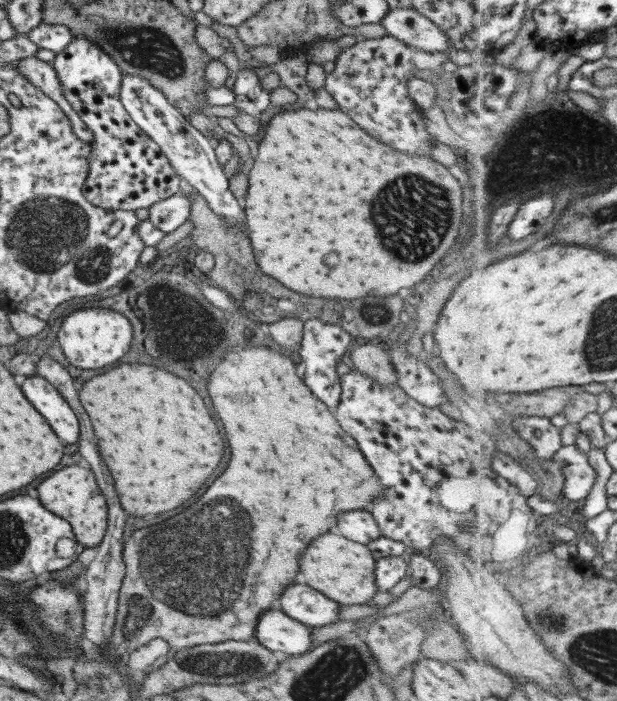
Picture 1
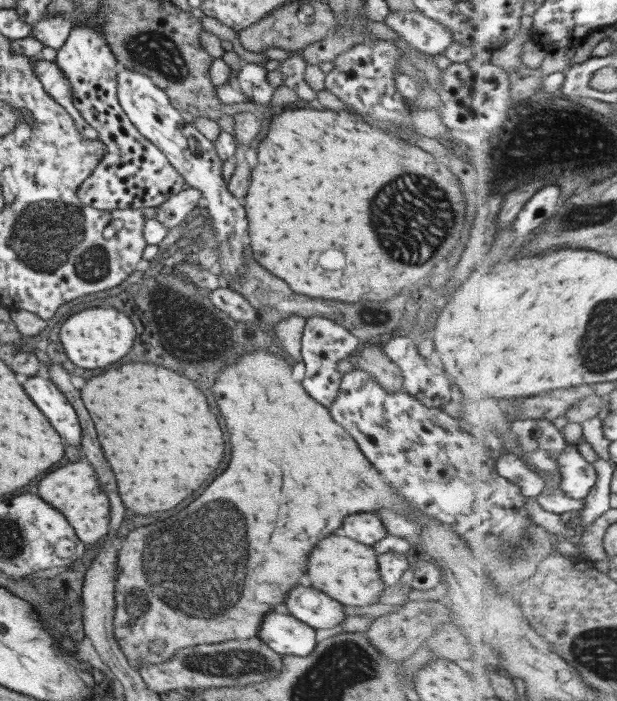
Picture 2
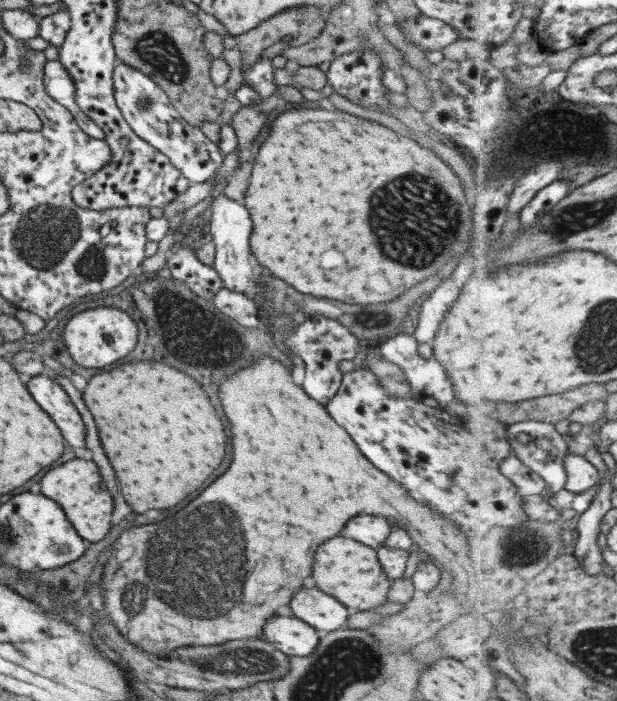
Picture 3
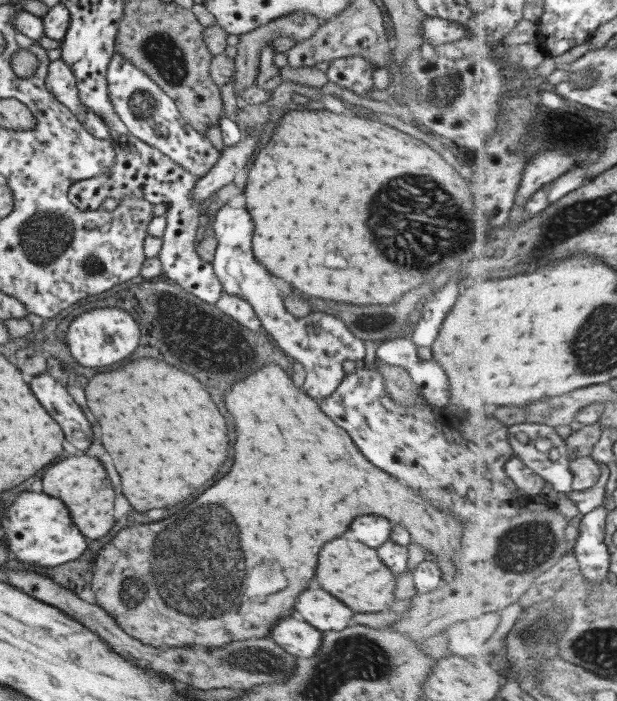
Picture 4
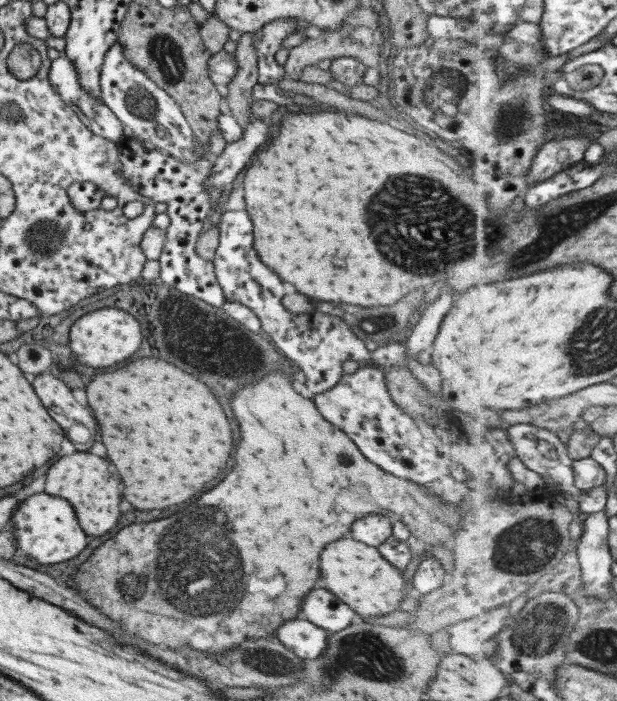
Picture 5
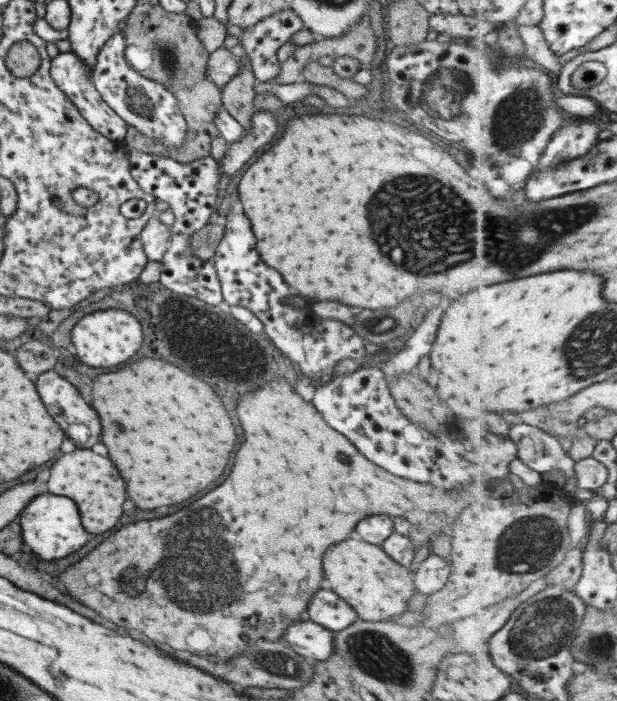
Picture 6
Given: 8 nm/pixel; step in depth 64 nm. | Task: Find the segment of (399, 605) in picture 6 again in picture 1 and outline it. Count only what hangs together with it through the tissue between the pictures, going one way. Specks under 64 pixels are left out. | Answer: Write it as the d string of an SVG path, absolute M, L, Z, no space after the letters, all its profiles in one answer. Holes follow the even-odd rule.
M323 534L303 550L299 558L299 570L305 576L305 584L315 588L338 605L365 604L377 592L374 578L375 560L369 547L347 540L335 534Z

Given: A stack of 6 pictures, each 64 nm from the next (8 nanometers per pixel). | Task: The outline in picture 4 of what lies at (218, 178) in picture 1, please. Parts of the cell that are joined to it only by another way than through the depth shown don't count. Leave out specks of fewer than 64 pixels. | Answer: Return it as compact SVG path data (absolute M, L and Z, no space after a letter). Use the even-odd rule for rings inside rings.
M114 52L107 63L105 82L107 82L107 99L113 107L113 112L126 126L130 133L129 137L138 138L156 148L197 178L209 172L219 152L205 135L199 134L185 122L173 100L162 92L143 71L135 68L119 53ZM226 203L216 211L211 224L216 246L209 264L221 284L222 292L245 300L253 308L261 329L273 338L273 342L285 355L293 361L297 360L303 366L305 377L301 390L305 390L305 394L315 400L327 397L343 378L341 364L345 360L355 361L365 356L363 341L357 338L341 320L330 314L312 311L309 316L298 318L293 317L283 307L279 288L271 282L267 270L251 254L253 222L251 218L239 218L239 216L241 212L233 210Z

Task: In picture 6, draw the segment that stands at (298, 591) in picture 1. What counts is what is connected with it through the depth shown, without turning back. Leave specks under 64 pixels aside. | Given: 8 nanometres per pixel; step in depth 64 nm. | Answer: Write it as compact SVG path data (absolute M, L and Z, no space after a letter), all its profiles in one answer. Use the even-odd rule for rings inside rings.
M319 590L307 608L309 620L330 631L342 631L357 620L357 614L331 590Z

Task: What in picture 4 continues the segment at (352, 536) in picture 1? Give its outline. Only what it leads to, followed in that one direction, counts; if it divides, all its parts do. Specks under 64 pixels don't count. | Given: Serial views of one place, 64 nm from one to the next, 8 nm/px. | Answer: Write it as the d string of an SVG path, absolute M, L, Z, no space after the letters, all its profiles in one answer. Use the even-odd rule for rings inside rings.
M375 515L359 516L349 524L349 532L353 540L374 549L388 539L391 530L392 525L387 519Z

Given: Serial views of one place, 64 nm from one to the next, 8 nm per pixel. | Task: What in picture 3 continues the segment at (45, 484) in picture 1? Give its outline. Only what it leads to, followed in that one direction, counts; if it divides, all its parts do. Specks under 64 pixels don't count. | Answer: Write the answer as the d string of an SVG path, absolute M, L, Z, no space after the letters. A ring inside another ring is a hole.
M73 458L63 462L57 468L51 468L39 482L41 486L41 494L55 500L65 516L69 518L71 526L77 530L77 535L83 540L97 542L101 540L107 530L109 530L109 520L111 520L111 496L105 490L99 470L91 460L81 460L81 458Z

